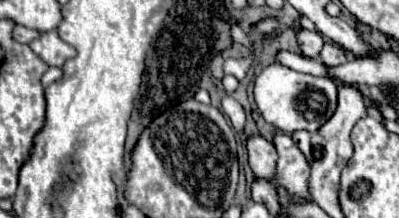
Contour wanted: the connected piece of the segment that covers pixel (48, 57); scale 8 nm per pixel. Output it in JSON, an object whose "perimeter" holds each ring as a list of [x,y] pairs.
{"perimeter":[[[57,30],[41,34],[29,46],[49,66],[63,66],[65,60],[69,60],[71,56],[75,56],[75,48],[71,48],[71,44],[67,44],[65,40],[59,40]]]}

